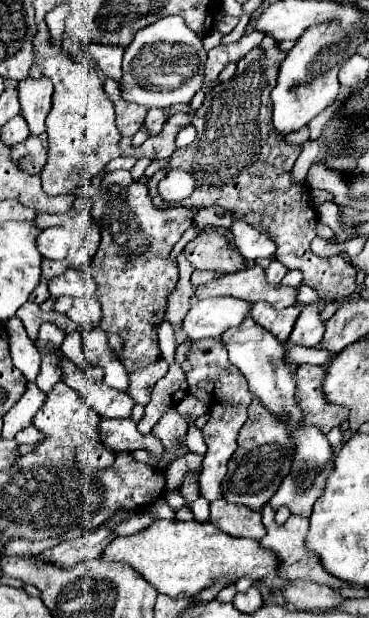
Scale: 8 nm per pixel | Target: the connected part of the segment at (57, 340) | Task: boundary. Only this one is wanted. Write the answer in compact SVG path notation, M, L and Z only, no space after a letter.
M43 323L41 325L41 329L39 329L39 341L43 345L51 345L51 347L59 349L63 339L65 339L65 331L59 329L57 325L53 325L53 323Z

